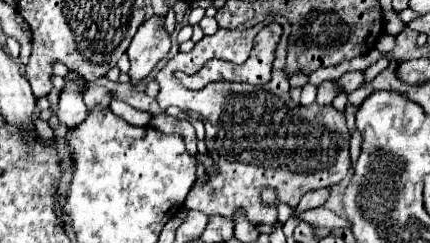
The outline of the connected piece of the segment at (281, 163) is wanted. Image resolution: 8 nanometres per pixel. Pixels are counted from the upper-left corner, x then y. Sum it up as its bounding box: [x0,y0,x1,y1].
[155,16,351,224]

